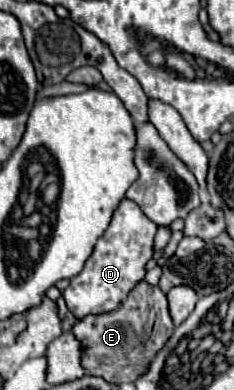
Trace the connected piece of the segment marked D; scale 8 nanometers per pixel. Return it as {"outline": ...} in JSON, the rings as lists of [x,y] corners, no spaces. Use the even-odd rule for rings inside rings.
{"outline":[[[122,200],[112,214],[112,222],[106,232],[98,238],[94,252],[84,262],[80,274],[70,280],[70,286],[62,292],[68,304],[68,310],[76,318],[86,314],[102,314],[116,310],[126,294],[134,288],[136,282],[144,280],[144,264],[152,258],[152,240],[156,234],[156,224],[144,216],[140,206],[130,200]]]}

